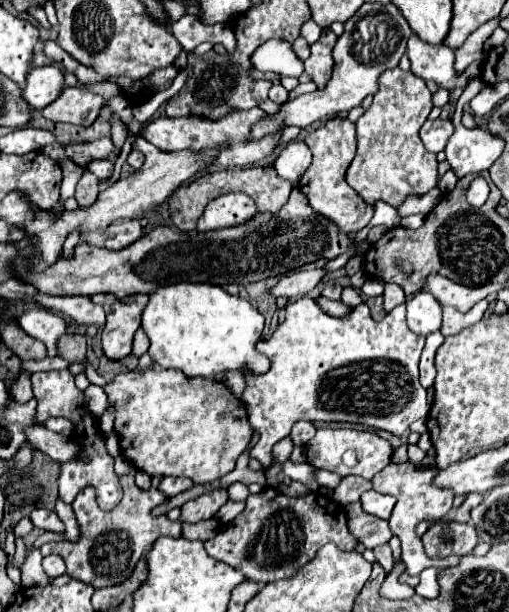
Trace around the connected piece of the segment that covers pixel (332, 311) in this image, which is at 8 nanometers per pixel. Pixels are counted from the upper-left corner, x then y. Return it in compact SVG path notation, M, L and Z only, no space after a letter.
M319 297L317 303L319 303L319 307L321 307L325 313L329 313L329 315L333 315L333 317L345 317L345 315L349 315L349 313L353 311L353 307L345 305L343 301L331 301L331 299Z

